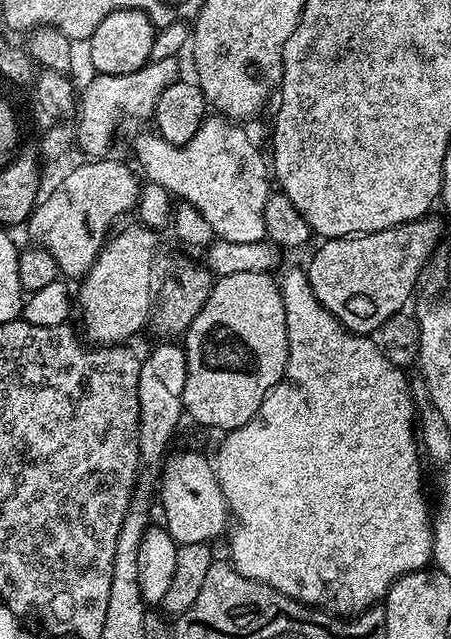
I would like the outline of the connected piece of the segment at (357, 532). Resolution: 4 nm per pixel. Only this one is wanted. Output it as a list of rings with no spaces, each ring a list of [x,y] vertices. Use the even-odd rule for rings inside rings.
[[[285,267],[281,268],[276,282],[284,301],[284,325],[288,333],[286,372],[281,381],[267,393],[260,409],[247,423],[221,436],[222,444],[218,452],[212,455],[214,472],[226,498],[229,514],[233,522],[234,519],[238,522],[234,532],[233,527],[229,532],[228,559],[240,574],[252,581],[267,583],[272,589],[301,603],[309,603],[311,607],[320,607],[331,615],[353,617],[369,607],[381,604],[390,586],[400,576],[423,570],[431,562],[434,553],[432,511],[426,508],[426,491],[422,488],[423,460],[420,458],[420,443],[416,438],[416,399],[410,396],[410,387],[406,384],[407,372],[394,364],[373,338],[355,335],[353,331],[346,330],[340,321],[336,321],[336,317],[332,317],[332,313],[328,313],[320,301],[316,301],[310,276],[303,268],[301,271],[298,267]]]

